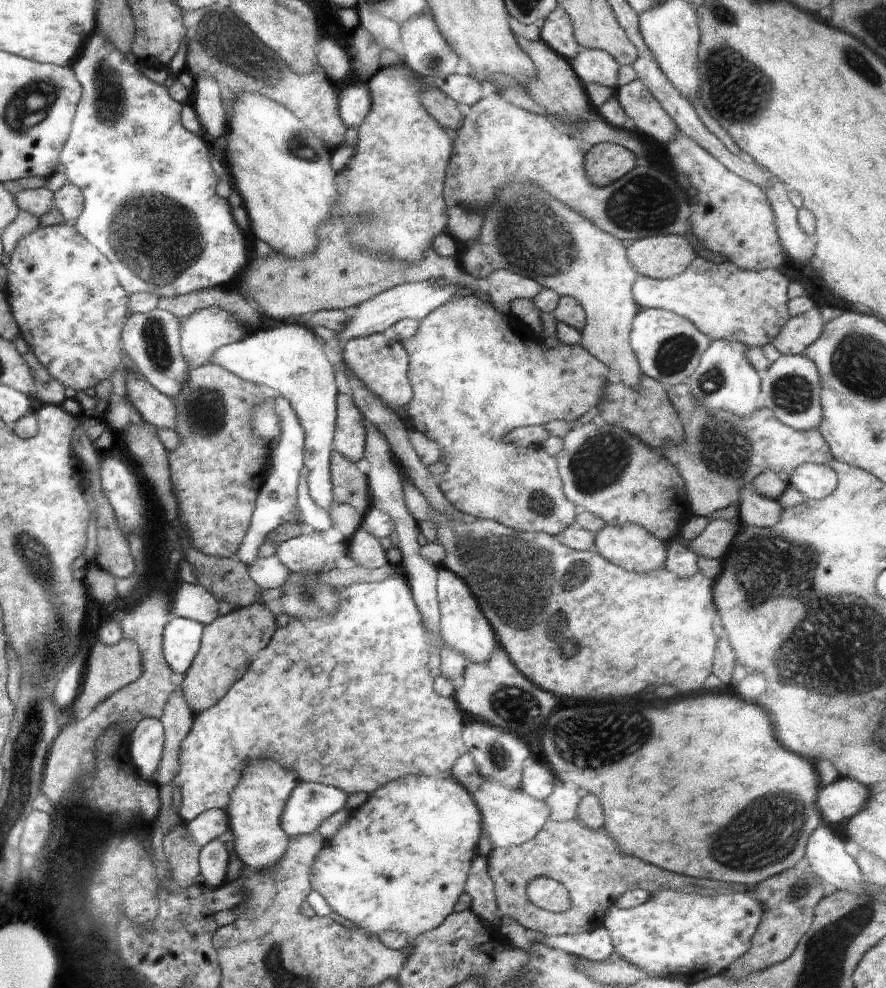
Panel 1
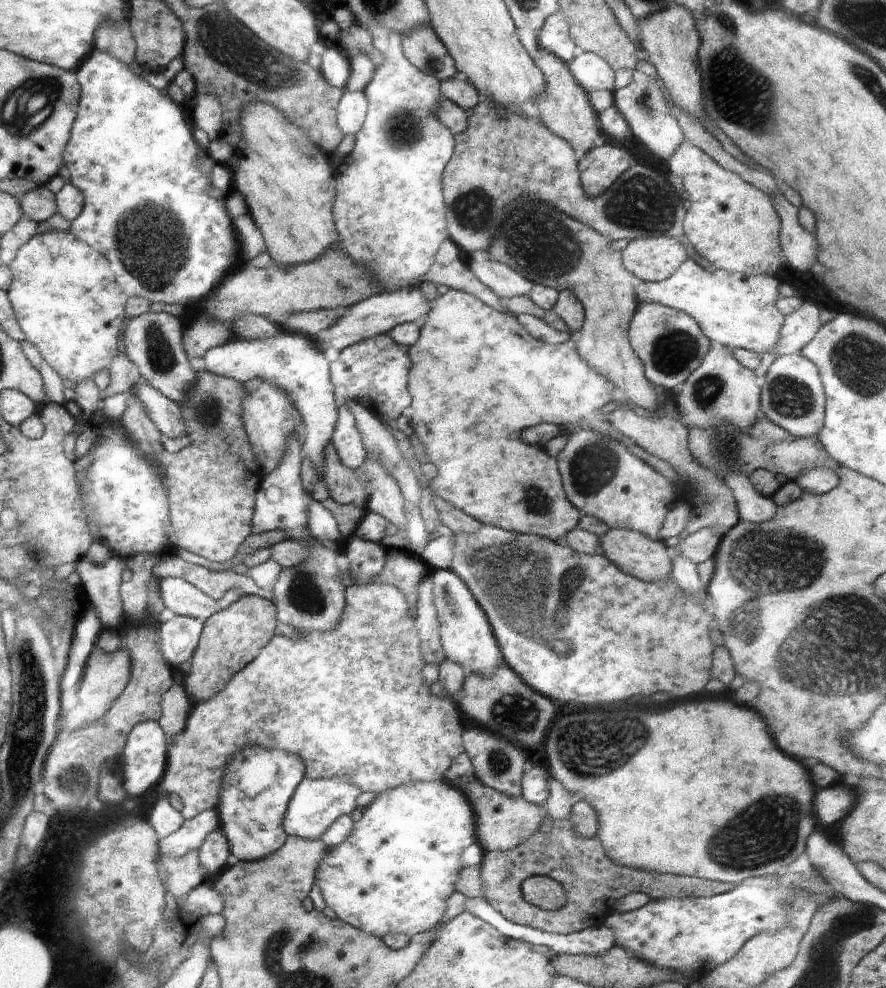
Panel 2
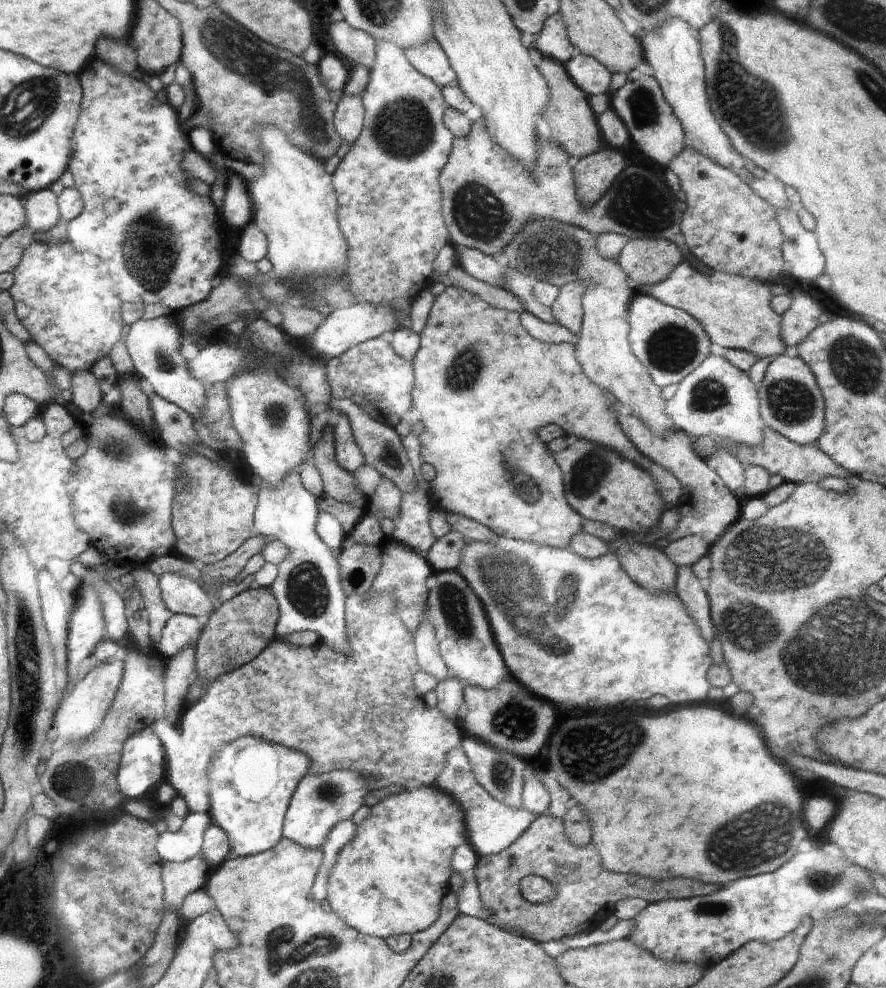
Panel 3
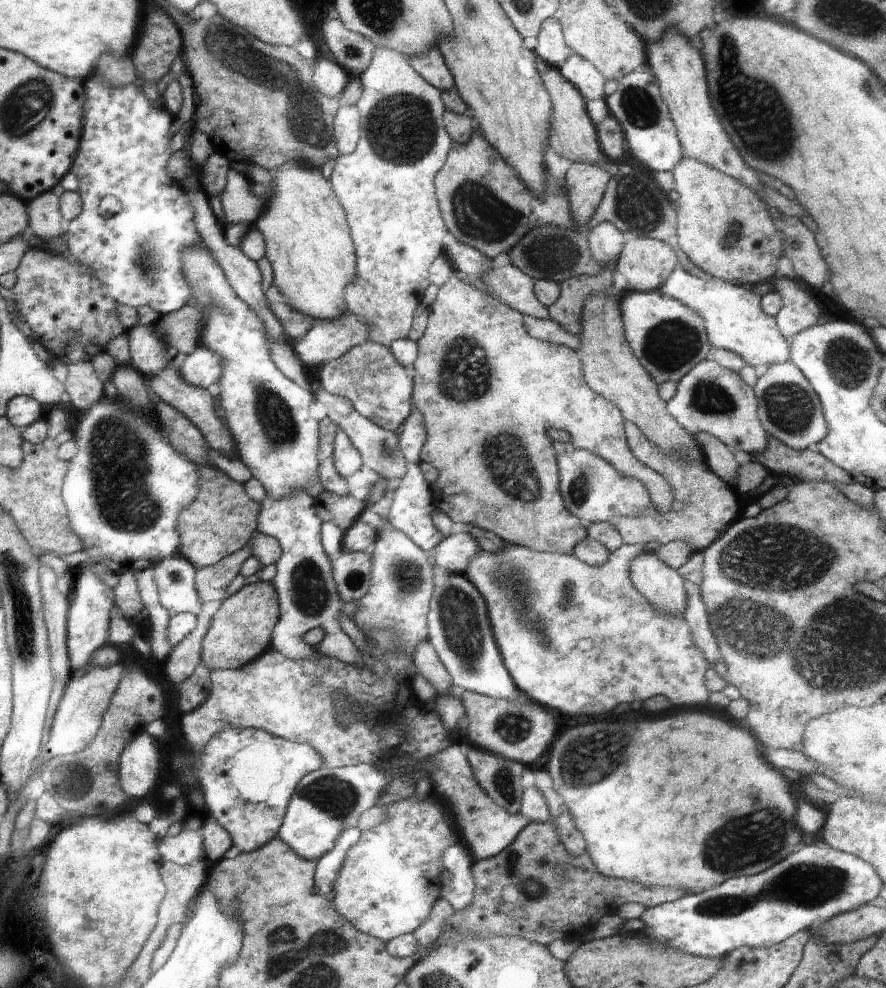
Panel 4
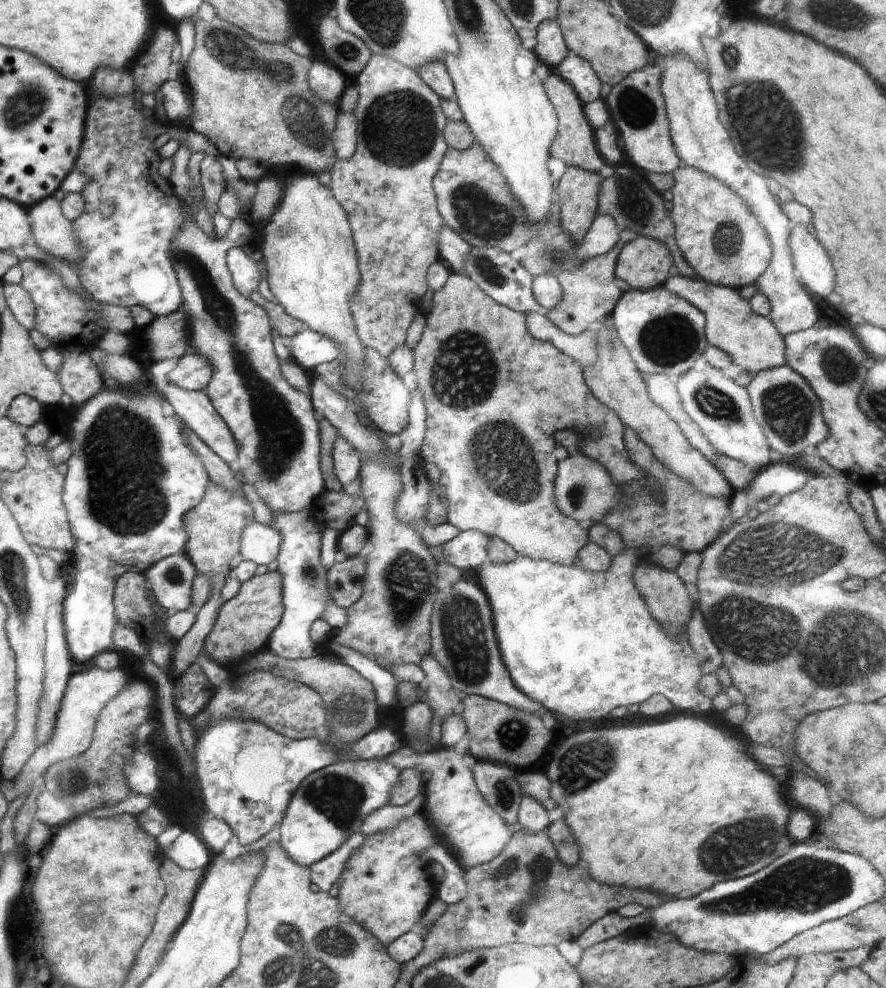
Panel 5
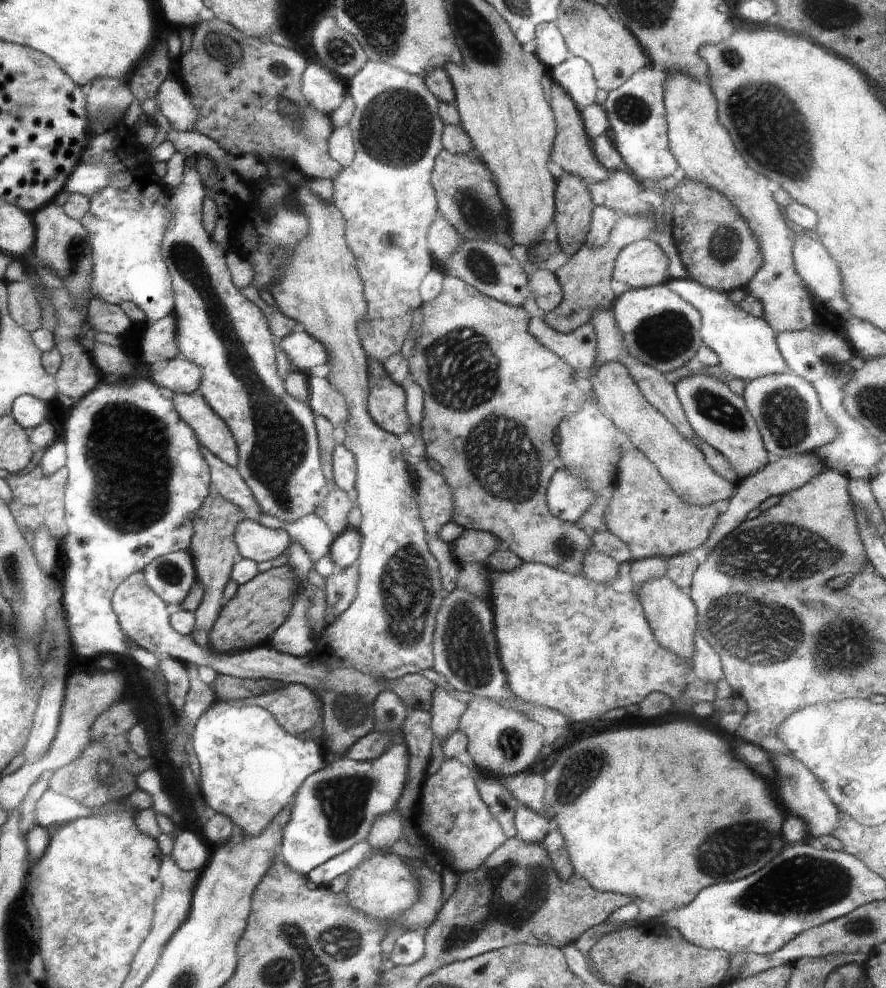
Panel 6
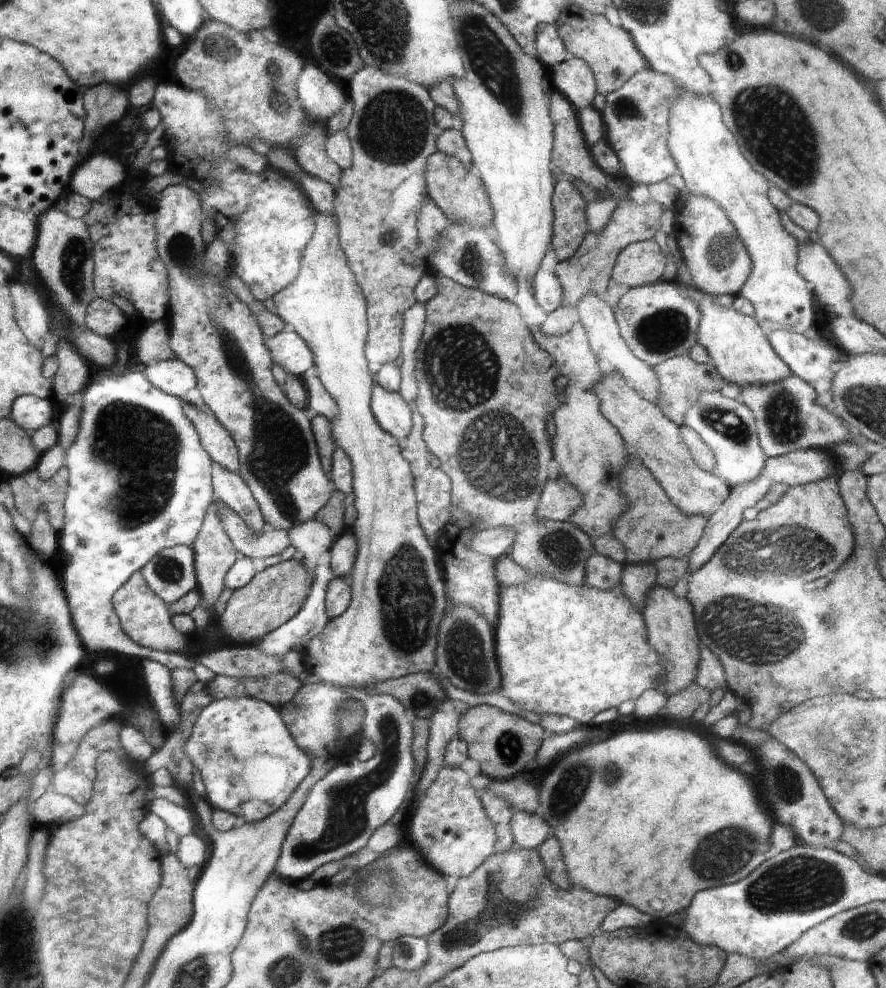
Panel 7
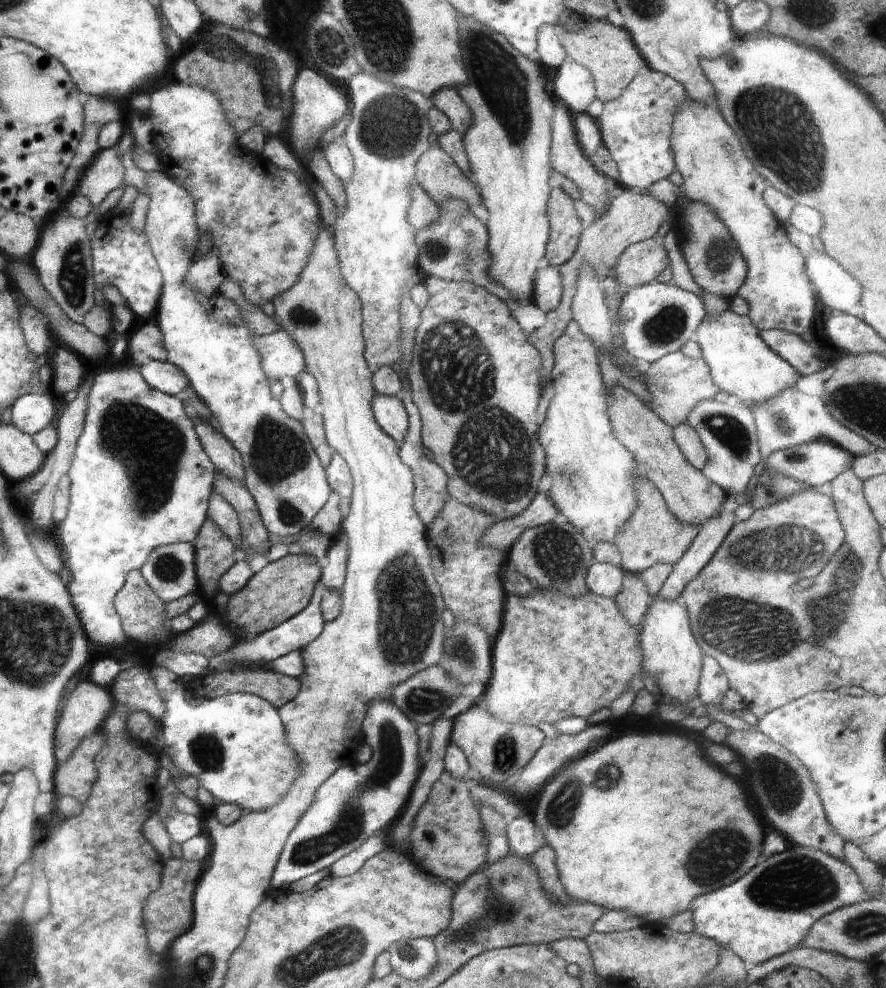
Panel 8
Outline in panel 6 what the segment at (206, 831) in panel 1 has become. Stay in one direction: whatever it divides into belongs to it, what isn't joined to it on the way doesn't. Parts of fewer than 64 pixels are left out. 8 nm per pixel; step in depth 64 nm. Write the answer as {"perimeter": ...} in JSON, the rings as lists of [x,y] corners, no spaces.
{"perimeter":[[[183,830],[174,840],[172,858],[182,870],[202,870],[208,860],[208,850],[204,842],[191,831]]]}

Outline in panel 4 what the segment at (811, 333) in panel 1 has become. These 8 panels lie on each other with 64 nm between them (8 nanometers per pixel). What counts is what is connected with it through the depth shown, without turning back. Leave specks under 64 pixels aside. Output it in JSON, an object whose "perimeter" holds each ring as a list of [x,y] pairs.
{"perimeter":[[[778,278],[774,288],[782,298],[782,308],[776,314],[776,324],[786,342],[791,343],[798,332],[816,324],[820,310],[810,294],[806,294],[802,288],[796,288],[786,278]]]}

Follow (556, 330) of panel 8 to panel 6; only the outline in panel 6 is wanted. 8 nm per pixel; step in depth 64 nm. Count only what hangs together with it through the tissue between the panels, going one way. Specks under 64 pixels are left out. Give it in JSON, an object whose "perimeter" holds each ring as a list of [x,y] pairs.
{"perimeter":[[[624,214],[616,226],[610,230],[610,238],[604,246],[592,246],[590,242],[586,242],[570,260],[566,260],[558,270],[556,270],[556,276],[560,280],[560,286],[562,288],[574,288],[570,290],[568,294],[564,294],[564,300],[562,304],[544,318],[544,322],[556,330],[562,330],[566,326],[572,328],[572,324],[578,327],[582,324],[588,324],[590,322],[590,316],[596,308],[602,308],[602,306],[608,306],[614,298],[614,291],[610,286],[610,270],[614,268],[614,260],[622,248],[627,244],[630,244],[632,240],[638,238],[640,230],[644,230],[644,226],[648,226],[650,222],[646,222],[644,218],[640,216],[628,216]]]}

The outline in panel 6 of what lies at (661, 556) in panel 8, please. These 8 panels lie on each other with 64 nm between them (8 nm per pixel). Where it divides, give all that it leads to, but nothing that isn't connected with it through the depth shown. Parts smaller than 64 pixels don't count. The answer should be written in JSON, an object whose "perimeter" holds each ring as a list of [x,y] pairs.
{"perimeter":[[[622,444],[622,456],[618,462],[618,490],[610,502],[606,526],[629,546],[634,561],[650,556],[671,557],[700,548],[708,540],[716,518],[718,510],[714,506],[698,508],[694,504],[686,504],[686,500],[682,500],[676,492],[670,492],[666,480],[658,476],[658,470],[650,464],[650,460],[646,460],[646,456],[642,456],[642,452],[638,452],[632,444]]]}

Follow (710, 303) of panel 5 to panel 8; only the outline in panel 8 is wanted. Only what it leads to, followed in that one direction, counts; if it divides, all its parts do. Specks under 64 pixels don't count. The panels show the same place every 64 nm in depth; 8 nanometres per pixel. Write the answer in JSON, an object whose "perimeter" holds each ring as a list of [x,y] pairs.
{"perimeter":[[[732,310],[722,312],[722,316],[706,316],[696,336],[702,357],[710,366],[714,384],[722,392],[738,396],[746,406],[768,402],[798,380],[798,372],[762,342],[748,316],[738,316]]]}

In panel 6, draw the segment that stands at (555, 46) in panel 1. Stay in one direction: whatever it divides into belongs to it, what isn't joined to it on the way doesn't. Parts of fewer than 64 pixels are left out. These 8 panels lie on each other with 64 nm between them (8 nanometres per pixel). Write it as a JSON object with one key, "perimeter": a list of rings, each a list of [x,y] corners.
{"perimeter":[[[540,24],[536,30],[536,56],[548,68],[554,68],[566,60],[564,40],[554,24]]]}

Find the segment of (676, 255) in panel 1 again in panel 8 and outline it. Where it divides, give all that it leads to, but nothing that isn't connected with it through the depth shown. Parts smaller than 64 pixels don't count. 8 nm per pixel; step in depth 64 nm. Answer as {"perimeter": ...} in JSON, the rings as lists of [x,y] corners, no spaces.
{"perimeter":[[[646,240],[628,246],[626,252],[622,252],[614,272],[616,280],[628,289],[652,282],[668,264],[666,249],[654,240]]]}

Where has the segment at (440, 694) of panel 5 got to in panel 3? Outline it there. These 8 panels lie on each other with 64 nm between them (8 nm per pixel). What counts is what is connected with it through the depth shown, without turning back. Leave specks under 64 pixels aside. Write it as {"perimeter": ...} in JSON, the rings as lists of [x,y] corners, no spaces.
{"perimeter":[[[426,614],[422,624],[414,632],[414,644],[416,644],[416,658],[424,672],[436,676],[438,682],[448,676],[449,668],[444,659],[438,654],[438,640],[434,638],[435,630],[430,622],[430,616]]]}

